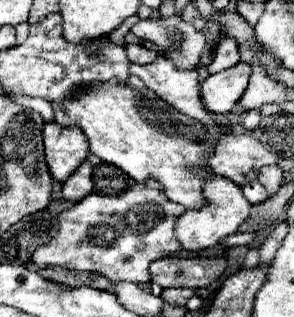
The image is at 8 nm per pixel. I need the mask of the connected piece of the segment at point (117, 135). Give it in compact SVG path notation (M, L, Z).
M130 76L126 84L118 84L116 80L100 86L96 84L70 100L64 110L60 110L58 104L52 106L56 124L80 128L90 142L90 152L102 158L102 162L114 164L136 182L156 178L166 198L184 206L184 210L206 206L202 188L212 176L208 160L214 154L218 138L230 132L228 126L218 126L218 134L214 134L208 126L200 126L194 118L168 106L168 102L148 90L136 76Z

